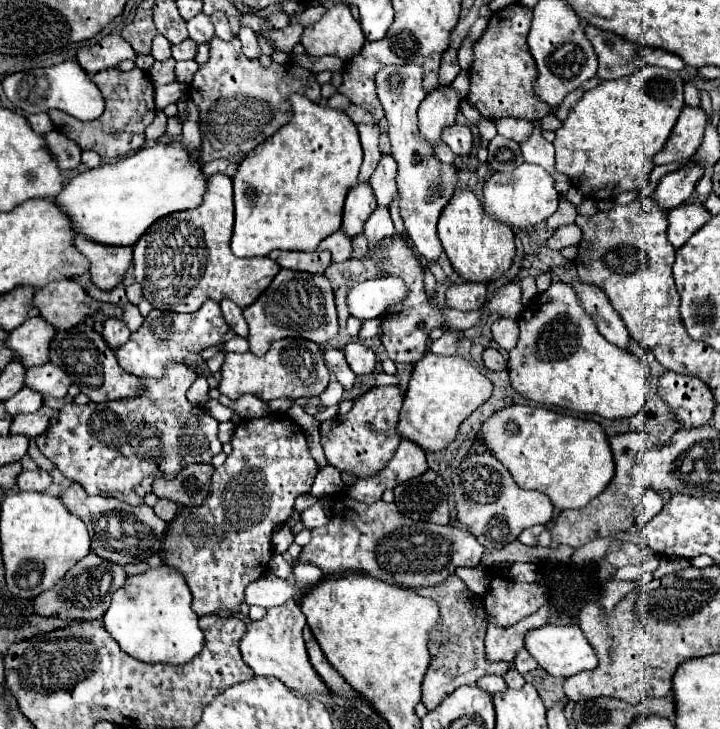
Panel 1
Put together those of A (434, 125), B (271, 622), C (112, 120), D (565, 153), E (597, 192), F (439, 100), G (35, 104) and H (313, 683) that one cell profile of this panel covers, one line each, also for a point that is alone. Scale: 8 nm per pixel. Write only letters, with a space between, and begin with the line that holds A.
A F
B H
C
D E
G

